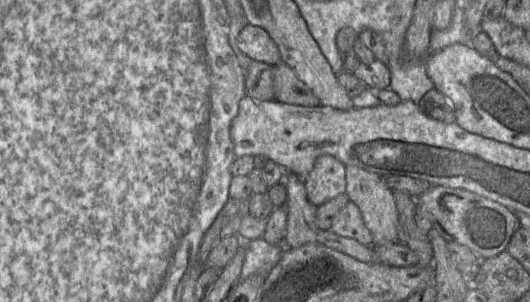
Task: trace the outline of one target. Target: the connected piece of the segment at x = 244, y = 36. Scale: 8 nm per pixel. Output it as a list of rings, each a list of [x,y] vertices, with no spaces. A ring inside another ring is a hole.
[[[250,23],[239,32],[236,45],[252,60],[269,65],[277,65],[281,62],[279,49],[269,34]]]

